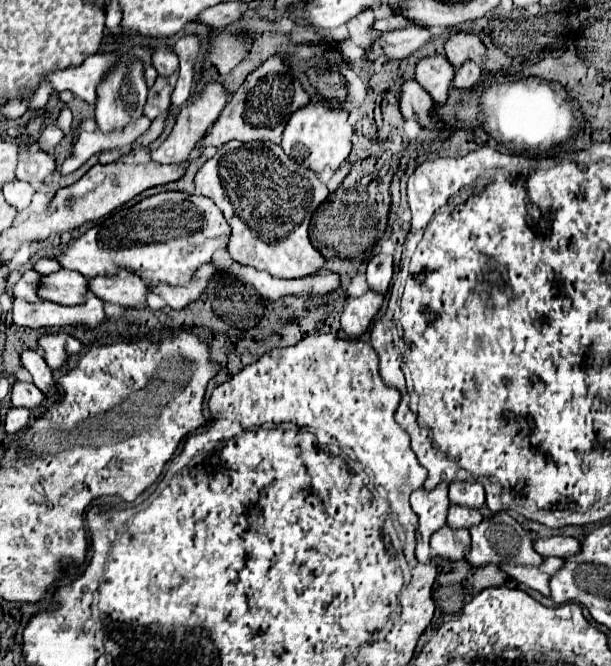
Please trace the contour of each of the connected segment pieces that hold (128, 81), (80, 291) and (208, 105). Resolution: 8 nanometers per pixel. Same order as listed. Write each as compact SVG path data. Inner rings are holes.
M122 63L110 71L110 75L98 85L98 103L96 103L96 121L102 133L120 131L132 121L144 115L146 103L146 83L144 83L144 69L140 63Z
M60 269L58 273L44 275L40 281L40 297L60 305L80 305L86 301L88 279L76 271Z
M208 83L208 85L202 89L198 101L186 105L186 107L178 113L178 121L176 121L176 125L174 125L174 131L170 133L170 137L168 137L158 149L152 151L152 159L154 159L156 163L162 163L162 165L170 165L170 163L172 163L172 165L182 165L184 161L190 161L192 151L194 151L194 149L200 145L200 141L204 139L204 133L208 133L208 129L216 123L216 117L220 117L226 101L228 101L228 95L226 95L224 87L222 87L220 83Z

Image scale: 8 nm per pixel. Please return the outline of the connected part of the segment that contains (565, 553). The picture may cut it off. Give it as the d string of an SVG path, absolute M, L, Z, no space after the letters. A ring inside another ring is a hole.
M548 537L534 541L534 549L544 557L572 557L580 551L580 541L576 537Z

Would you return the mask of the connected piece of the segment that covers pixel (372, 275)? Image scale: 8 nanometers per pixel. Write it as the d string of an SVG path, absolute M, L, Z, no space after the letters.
M376 255L372 257L372 261L368 263L368 269L366 269L366 279L368 279L368 287L376 293L386 293L388 287L390 287L390 281L392 281L392 257L390 255Z

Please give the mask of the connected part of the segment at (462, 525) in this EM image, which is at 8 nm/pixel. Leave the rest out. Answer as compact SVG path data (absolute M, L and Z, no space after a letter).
M450 505L448 525L452 525L452 529L470 529L472 525L480 525L480 521L482 521L480 511L460 505Z

